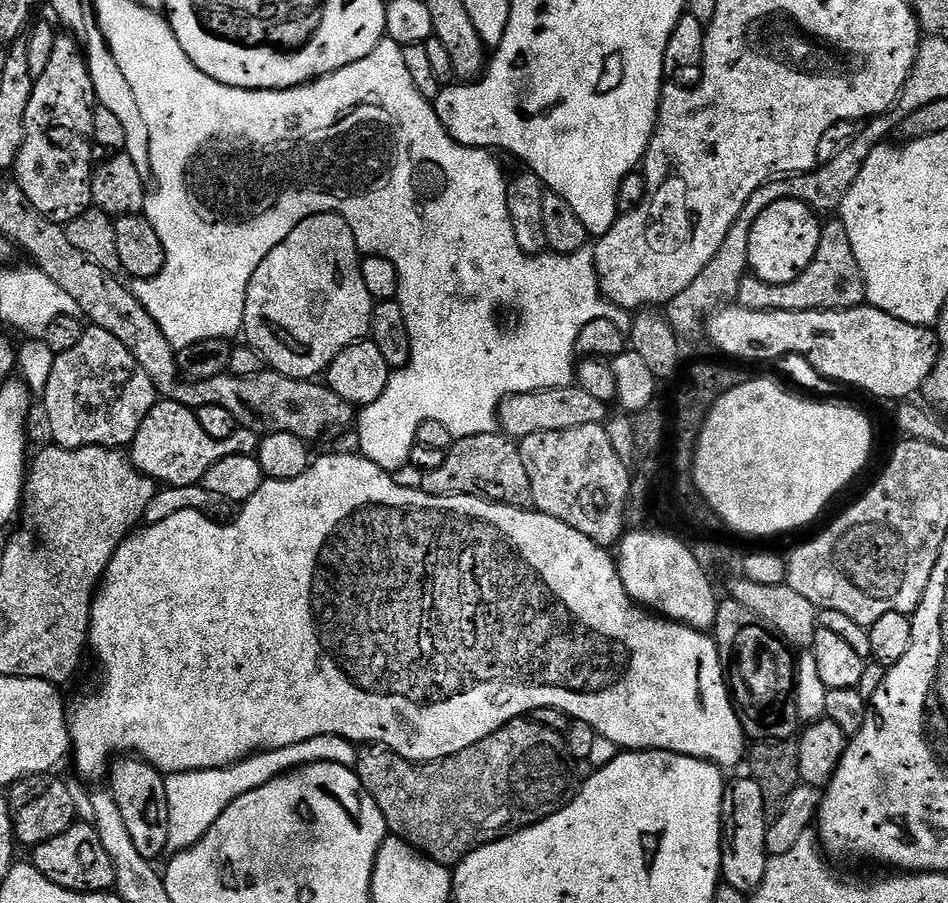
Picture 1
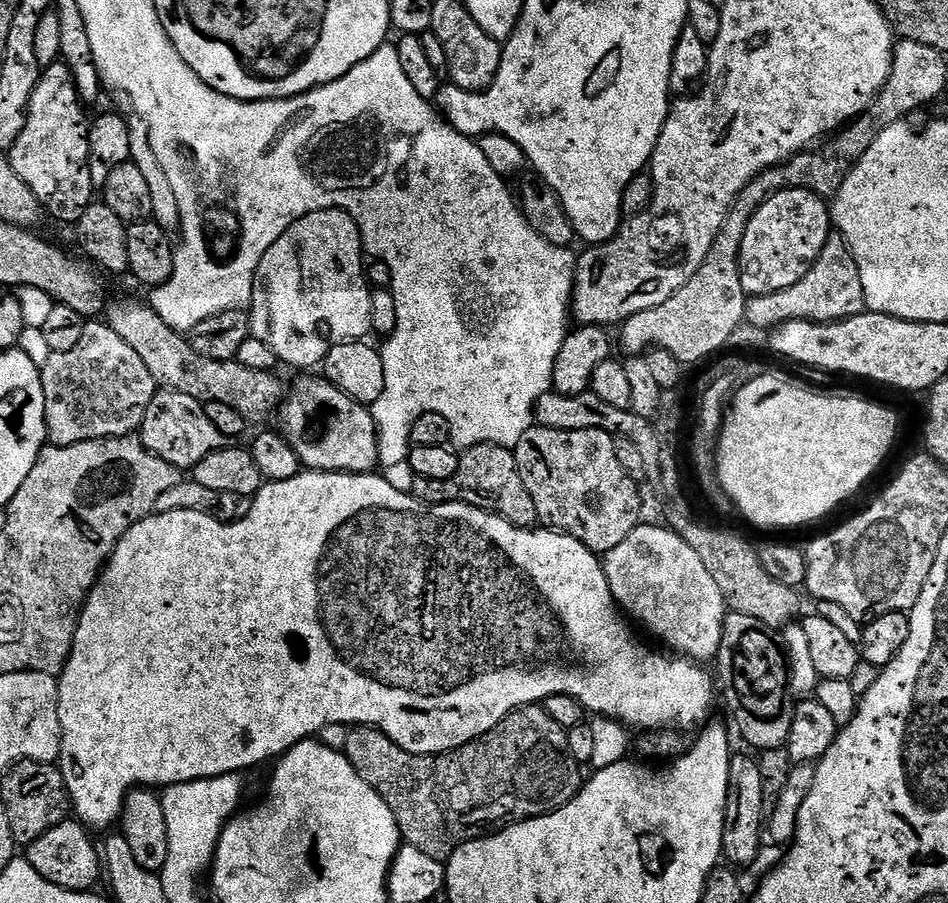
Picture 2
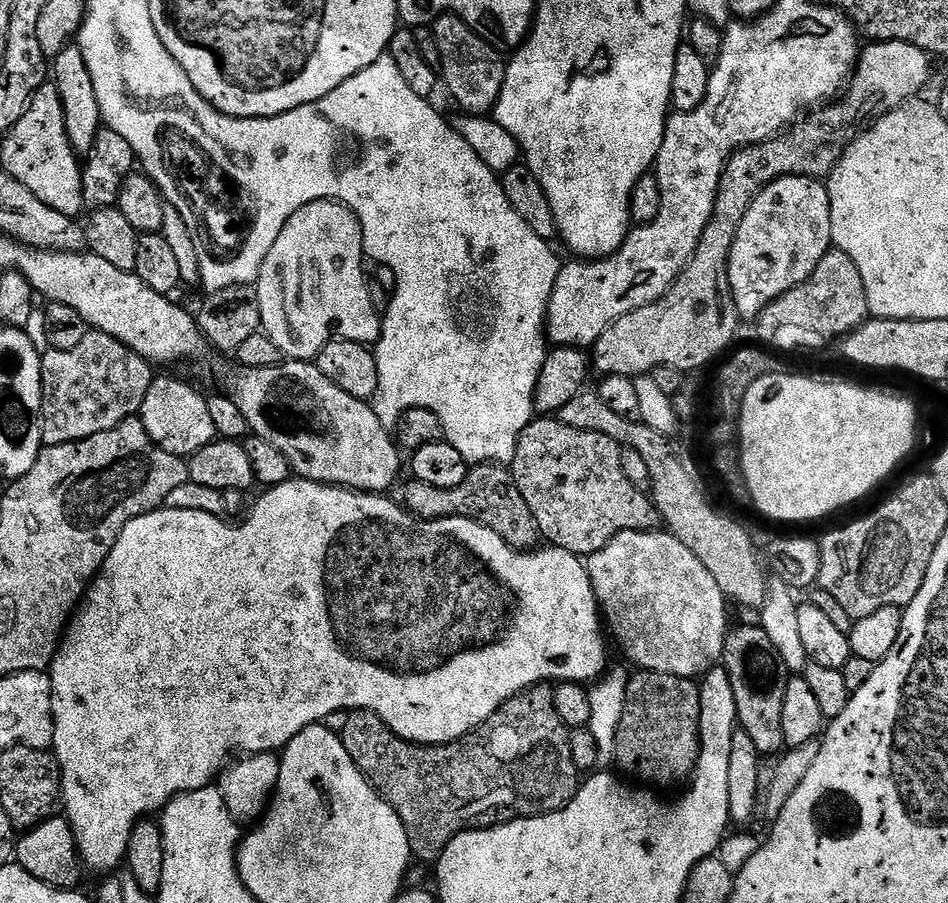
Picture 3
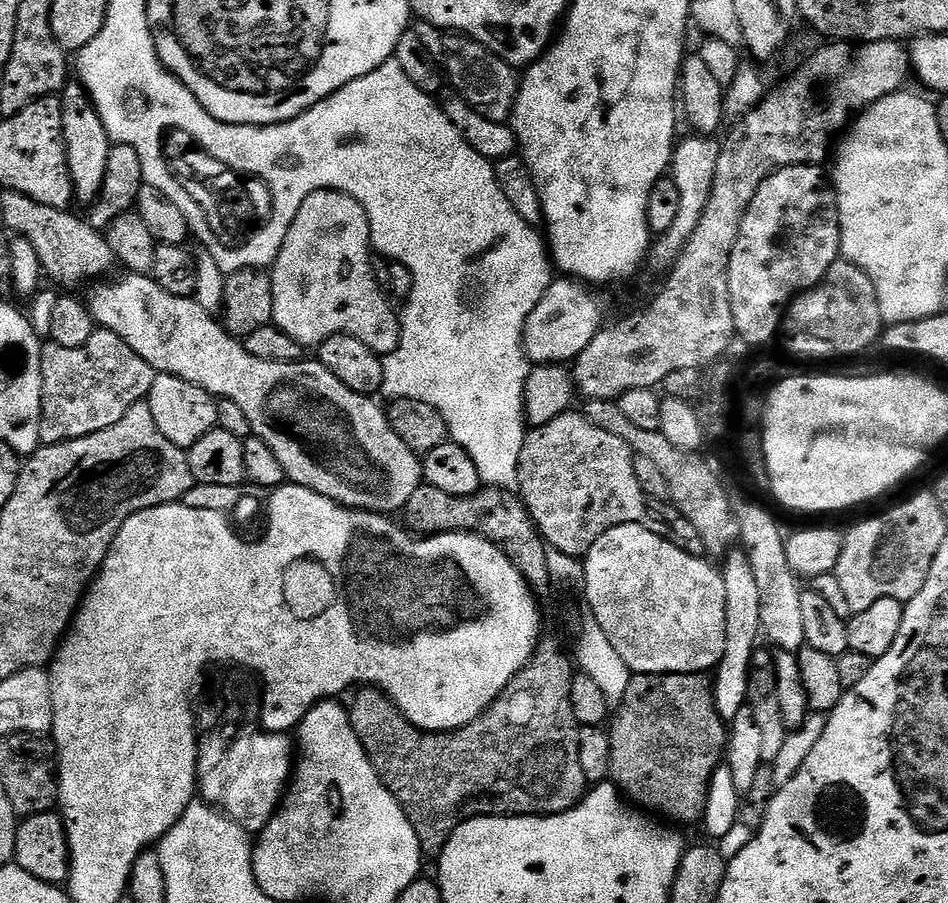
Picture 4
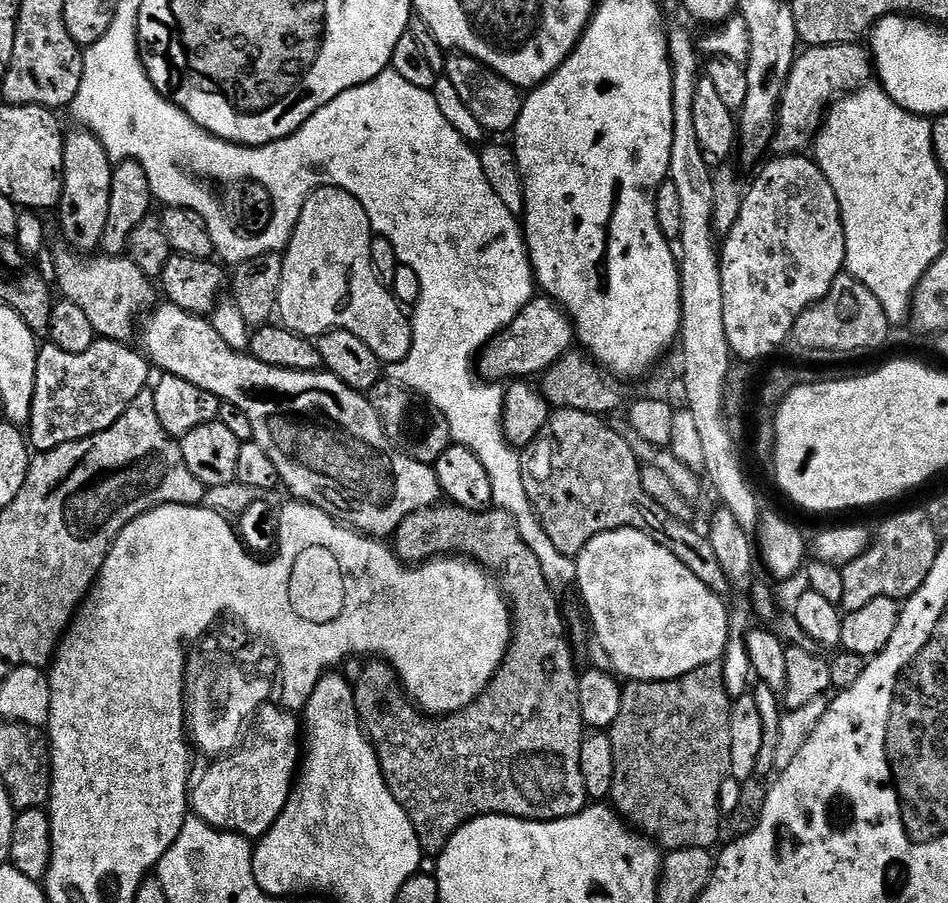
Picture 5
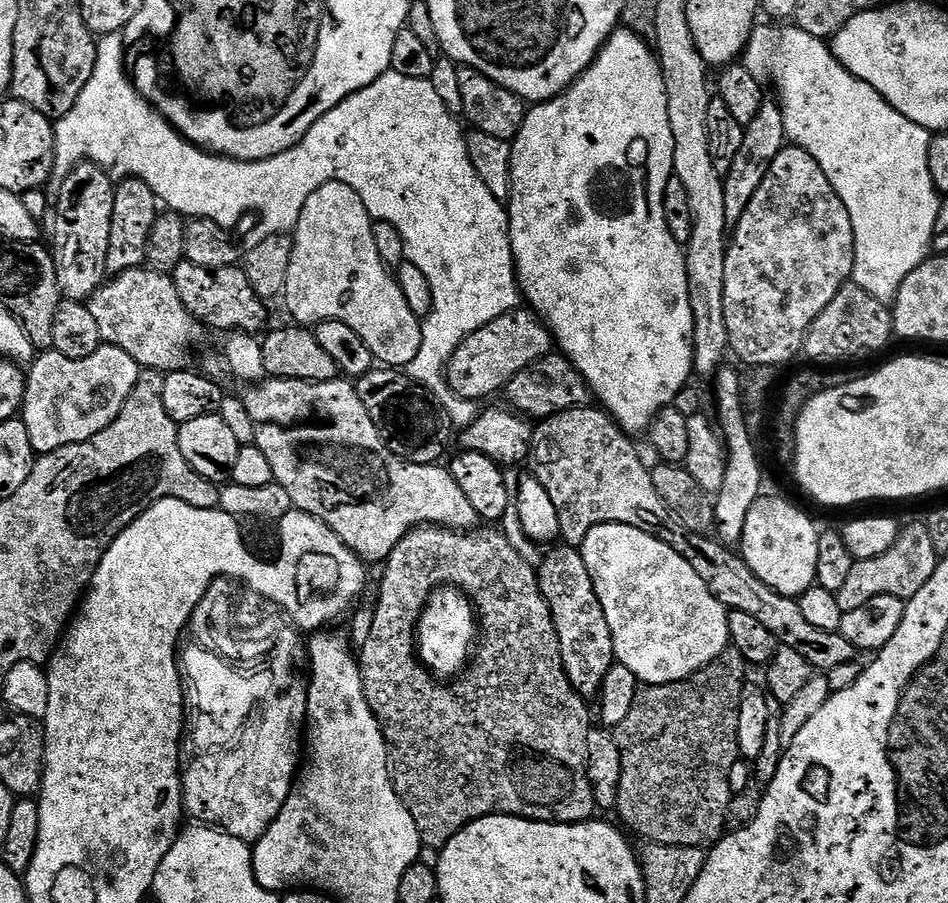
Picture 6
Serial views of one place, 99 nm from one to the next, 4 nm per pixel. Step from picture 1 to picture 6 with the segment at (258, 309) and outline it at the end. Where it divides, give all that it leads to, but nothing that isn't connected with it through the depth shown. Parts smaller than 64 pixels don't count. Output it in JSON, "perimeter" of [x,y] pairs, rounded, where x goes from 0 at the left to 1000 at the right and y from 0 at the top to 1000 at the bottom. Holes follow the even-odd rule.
{"perimeter":[[[353,199],[352,202],[344,202],[344,206],[335,206],[335,210],[331,210],[331,215],[327,215],[327,219],[323,219],[323,228],[319,228],[319,237],[314,241],[310,254],[310,269],[308,272],[308,285],[306,286],[306,299],[302,303],[302,317],[297,324],[297,333],[304,340],[304,346],[309,350],[311,358],[316,361],[332,361],[339,359],[341,354],[355,354],[357,357],[365,357],[365,361],[369,361],[369,365],[374,365],[378,374],[382,374],[382,379],[386,379],[386,383],[390,383],[393,395],[402,404],[417,408],[419,410],[429,409],[432,401],[437,401],[437,396],[441,396],[441,388],[445,383],[445,354],[438,350],[437,344],[432,343],[431,336],[422,320],[419,307],[405,293],[405,288],[401,285],[401,275],[397,271],[397,261],[392,258],[395,245],[391,237],[386,233],[386,228],[382,228],[382,219],[378,219],[378,215],[369,206],[365,206],[361,202]]]}

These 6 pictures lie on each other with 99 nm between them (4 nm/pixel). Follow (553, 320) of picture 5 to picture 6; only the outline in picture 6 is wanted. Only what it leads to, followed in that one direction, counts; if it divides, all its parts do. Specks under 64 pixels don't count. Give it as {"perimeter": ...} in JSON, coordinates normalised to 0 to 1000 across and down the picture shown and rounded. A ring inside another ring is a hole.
{"perimeter":[[[550,339],[508,361],[508,365],[496,370],[486,379],[473,402],[473,429],[486,443],[509,445],[522,434],[531,435],[547,412],[554,412],[563,400],[573,399],[583,385],[584,378],[574,355],[564,346]]]}

